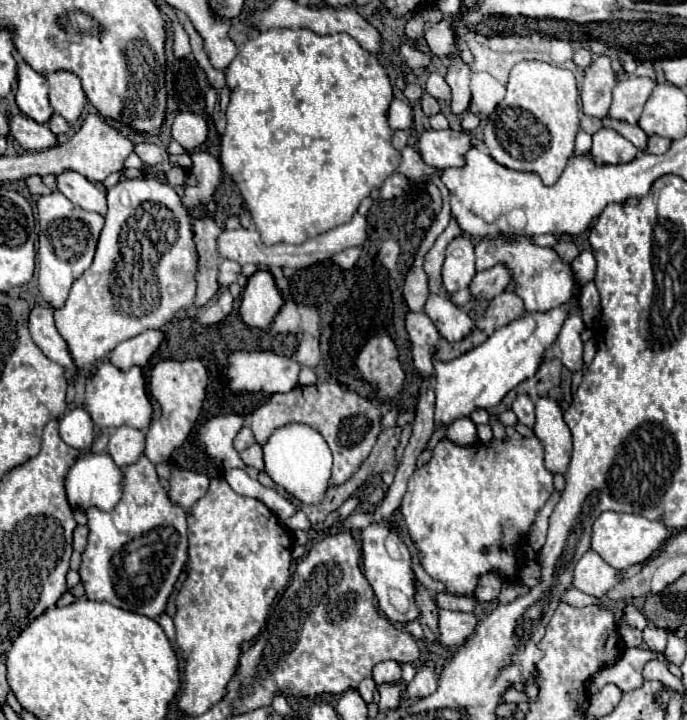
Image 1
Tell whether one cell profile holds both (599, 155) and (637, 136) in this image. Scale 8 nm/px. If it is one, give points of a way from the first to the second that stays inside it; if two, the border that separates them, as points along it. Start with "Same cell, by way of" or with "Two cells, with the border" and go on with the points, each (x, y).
Two cells, with the border (603, 128), (610, 128), (614, 129), (614, 131), (618, 131), (620, 135), (623, 135), (627, 140), (630, 140), (638, 148), (639, 152)

